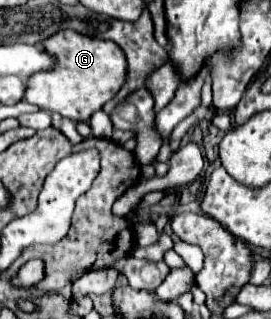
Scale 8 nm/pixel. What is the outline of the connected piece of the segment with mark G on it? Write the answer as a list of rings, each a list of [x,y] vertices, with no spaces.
[[[61,31],[43,43],[45,49],[55,53],[57,65],[53,71],[37,73],[27,79],[25,101],[45,109],[49,113],[59,113],[73,121],[89,121],[91,115],[117,95],[121,85],[127,81],[127,59],[123,49],[113,41],[103,41],[87,37],[75,31]]]

